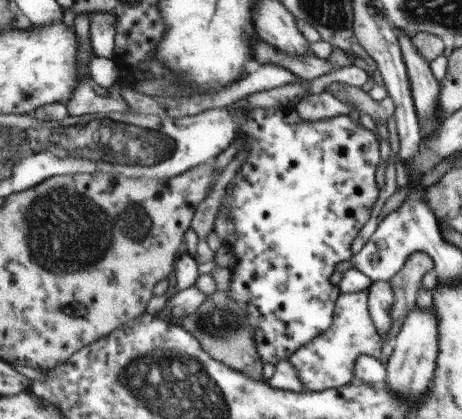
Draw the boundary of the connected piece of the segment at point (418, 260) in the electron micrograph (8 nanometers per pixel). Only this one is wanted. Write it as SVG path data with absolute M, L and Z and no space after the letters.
M415 251L404 260L403 266L390 278L388 283L393 291L393 300L389 314L393 328L381 334L383 340L393 340L396 337L399 332L397 327L403 324L408 312L415 307L415 297L421 287L423 274L433 268L434 264L427 254Z

